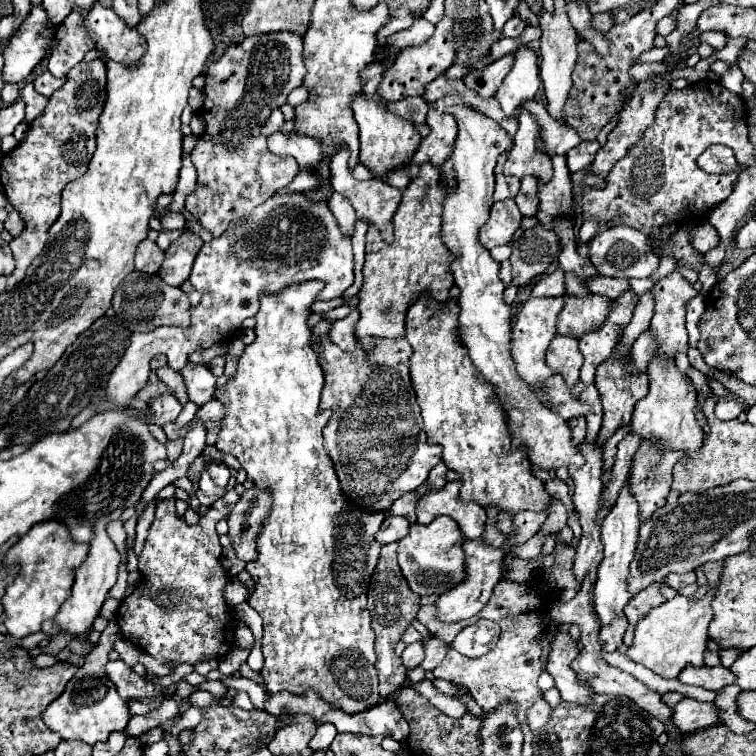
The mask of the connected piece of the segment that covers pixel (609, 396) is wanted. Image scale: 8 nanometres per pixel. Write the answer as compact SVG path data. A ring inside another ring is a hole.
M612 358L604 360L598 370L596 370L596 388L598 388L598 394L600 394L600 402L602 402L602 412L604 412L604 422L602 422L602 428L600 428L600 434L598 434L598 446L604 446L606 440L622 426L626 426L632 418L632 412L634 412L634 404L644 398L648 394L648 376L646 374L638 374L636 378L624 378L624 362L628 358L616 362Z

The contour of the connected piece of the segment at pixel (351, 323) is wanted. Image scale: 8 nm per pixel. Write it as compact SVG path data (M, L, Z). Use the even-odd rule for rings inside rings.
M352 310L346 318L336 320L336 322L332 324L332 330L330 330L332 342L336 342L342 350L352 352L352 350L356 348L356 342L358 342L358 340L356 340L356 336L354 336L354 326L356 326L358 318L360 318L360 312Z

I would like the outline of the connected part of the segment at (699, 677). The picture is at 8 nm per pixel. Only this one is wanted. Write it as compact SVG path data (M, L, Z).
M686 666L680 676L678 676L680 682L684 684L690 684L690 686L700 686L700 688L706 688L706 690L712 690L712 692L718 692L722 690L724 686L732 684L736 678L734 674L724 668L724 666L714 666L714 668L696 668L696 666Z

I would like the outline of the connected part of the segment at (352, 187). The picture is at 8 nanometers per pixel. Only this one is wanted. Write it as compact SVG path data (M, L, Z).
M338 146L332 152L330 164L328 164L330 166L330 174L332 174L332 188L352 202L358 218L364 218L366 222L376 224L380 228L380 232L388 236L386 242L392 242L392 238L394 238L394 234L392 234L392 216L394 216L394 212L396 212L396 208L398 208L400 200L402 200L402 190L398 190L394 186L388 186L386 182L374 182L374 180L360 182L360 180L356 180L352 176L352 168L348 166L348 156L350 156L350 148L348 146Z

